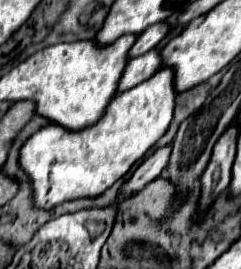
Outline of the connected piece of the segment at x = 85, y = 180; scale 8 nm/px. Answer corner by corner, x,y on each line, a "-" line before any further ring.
158,69
158,73
154,73
148,81
126,93
114,95
114,101
110,101
106,113
94,125
80,131
68,131
60,125
46,125
28,137
20,147
18,165
32,185
34,207
52,209
64,201
72,201
74,179
78,197
94,199
124,177
128,169
166,133
174,117
176,91
172,79
172,69

